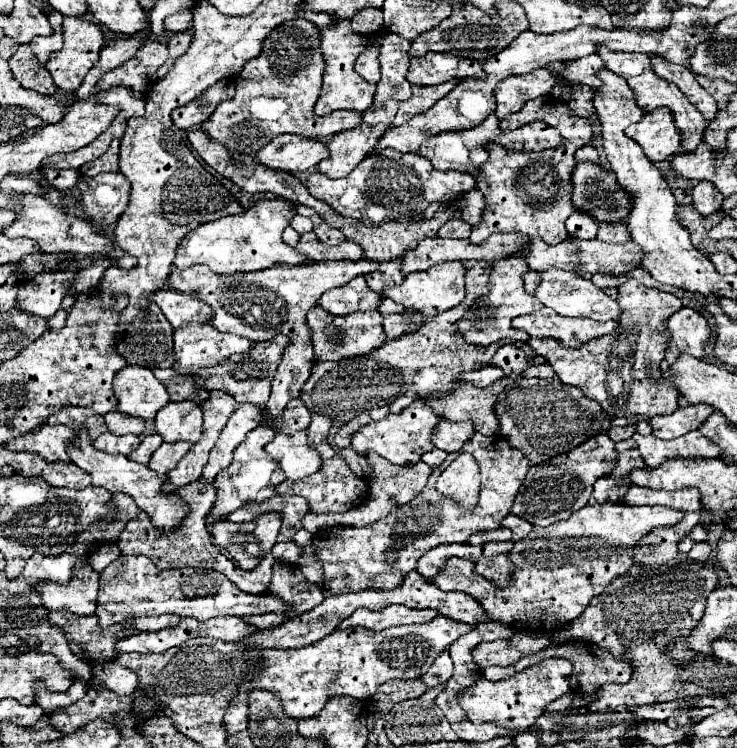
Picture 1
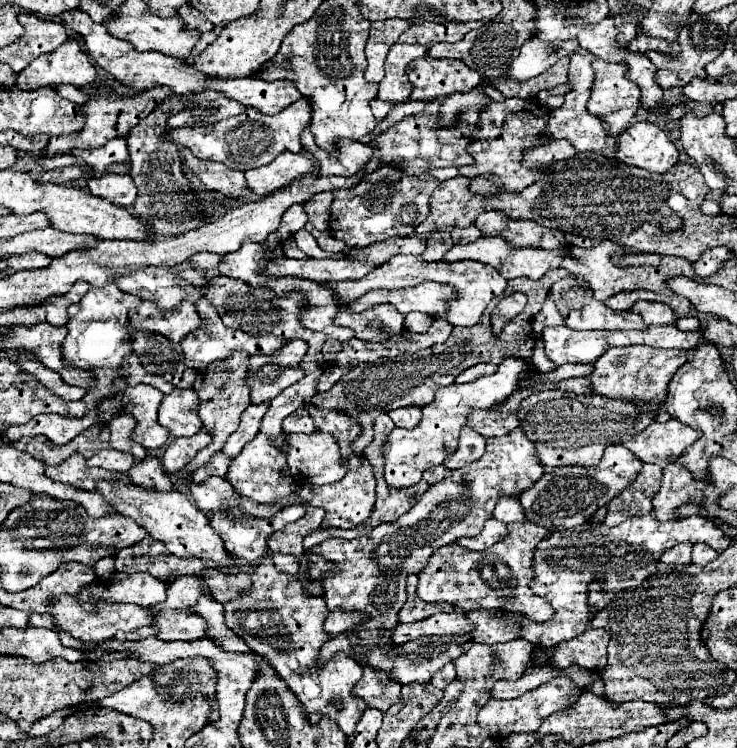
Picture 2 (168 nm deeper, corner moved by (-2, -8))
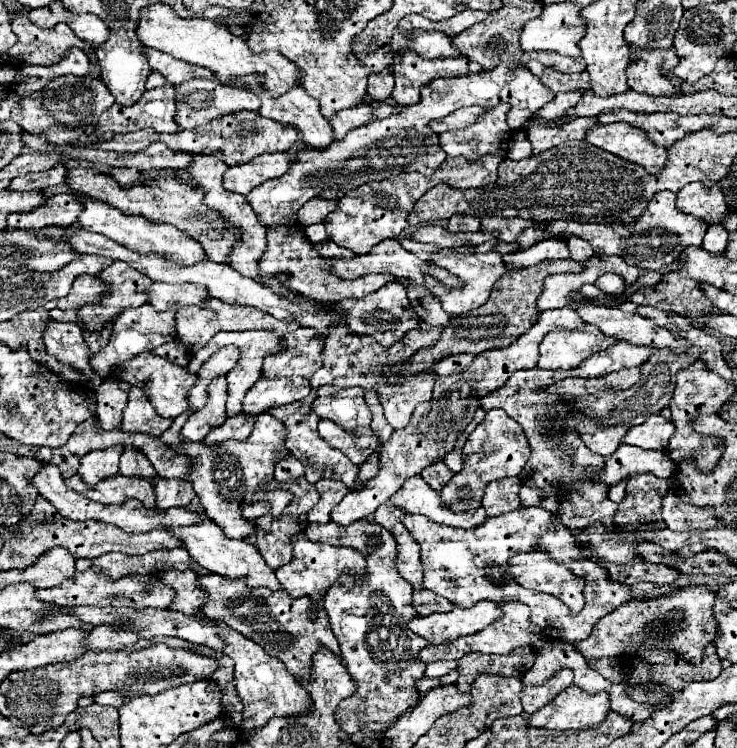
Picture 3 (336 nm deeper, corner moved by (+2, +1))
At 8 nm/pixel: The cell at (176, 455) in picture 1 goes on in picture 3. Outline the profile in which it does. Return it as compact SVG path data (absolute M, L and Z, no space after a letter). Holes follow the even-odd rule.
M218 377L208 387L208 403L190 415L186 425L182 427L180 435L184 441L202 441L210 429L222 425L226 421L226 379Z

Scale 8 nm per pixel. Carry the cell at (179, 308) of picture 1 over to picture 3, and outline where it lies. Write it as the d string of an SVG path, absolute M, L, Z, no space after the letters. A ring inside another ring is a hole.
M142 305L136 309L124 309L118 317L114 317L112 323L112 335L110 335L110 343L108 347L98 353L98 355L90 355L90 365L94 365L96 373L102 373L102 377L110 375L114 367L122 365L124 361L130 361L132 357L144 353L144 351L152 351L168 341L176 339L176 327L174 327L174 309L170 311L162 311L158 313L152 305Z

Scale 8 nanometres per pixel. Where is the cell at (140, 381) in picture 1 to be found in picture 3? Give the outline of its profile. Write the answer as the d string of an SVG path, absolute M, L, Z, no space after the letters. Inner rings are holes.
M130 385L128 405L124 409L122 431L126 433L148 433L152 437L162 437L162 433L172 425L172 419L164 419L154 411L152 401L144 387Z

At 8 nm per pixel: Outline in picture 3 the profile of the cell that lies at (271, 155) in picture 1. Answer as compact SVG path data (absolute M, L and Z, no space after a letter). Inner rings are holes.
M282 151L282 153L274 153L274 155L260 155L244 165L228 167L228 171L224 173L224 187L228 191L246 195L256 185L260 185L272 177L284 175L292 165L292 155L294 153L290 153L290 151Z

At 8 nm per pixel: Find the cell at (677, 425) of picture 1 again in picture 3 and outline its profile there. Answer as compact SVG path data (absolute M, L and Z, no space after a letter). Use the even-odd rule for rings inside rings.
M650 415L642 425L628 429L622 437L622 443L636 445L642 449L668 449L668 441L674 435L676 425L672 419L664 419L662 415Z

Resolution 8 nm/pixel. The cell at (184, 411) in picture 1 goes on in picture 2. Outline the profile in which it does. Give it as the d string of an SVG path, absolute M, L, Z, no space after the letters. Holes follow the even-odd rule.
M174 388L164 396L158 422L166 426L174 438L194 436L202 428L202 420L198 418L198 394L192 388Z

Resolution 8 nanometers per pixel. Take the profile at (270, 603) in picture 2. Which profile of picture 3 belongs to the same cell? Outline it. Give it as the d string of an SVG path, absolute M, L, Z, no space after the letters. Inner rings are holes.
M214 573L200 575L198 583L208 591L208 599L202 607L206 617L226 623L244 637L262 645L262 649L266 649L268 655L280 659L296 679L312 677L312 657L320 649L330 649L334 655L340 655L340 645L330 631L326 611L322 605L318 605L314 611L312 597L292 599L284 589L270 591L264 587L248 587L244 577L228 579ZM300 639L302 645L298 645Z

